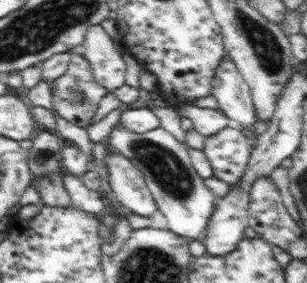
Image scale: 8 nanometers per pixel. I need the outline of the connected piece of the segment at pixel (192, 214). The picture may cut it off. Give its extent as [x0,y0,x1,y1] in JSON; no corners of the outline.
[102,123,219,241]

